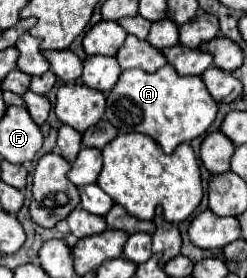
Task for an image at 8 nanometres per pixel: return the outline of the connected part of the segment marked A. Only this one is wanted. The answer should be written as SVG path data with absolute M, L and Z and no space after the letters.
M165 65L155 73L145 73L143 69L123 71L119 85L107 93L105 119L121 133L135 131L153 137L165 153L173 153L177 145L207 133L215 121L217 109L219 105L209 95L201 77L181 77L171 65Z

